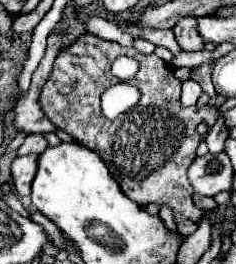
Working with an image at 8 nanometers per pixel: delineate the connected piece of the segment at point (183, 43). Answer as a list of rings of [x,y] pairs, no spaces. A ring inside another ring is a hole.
[[[185,16],[181,18],[175,26],[173,26],[175,38],[179,42],[179,46],[185,52],[193,52],[193,50],[201,50],[203,48],[203,38],[197,30],[197,18],[195,16]]]

